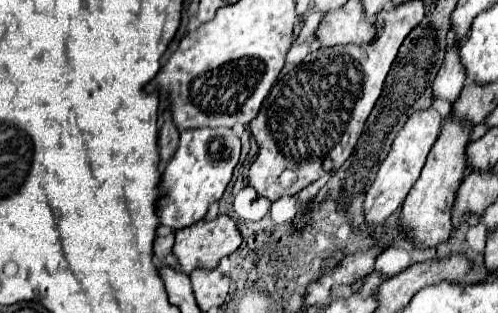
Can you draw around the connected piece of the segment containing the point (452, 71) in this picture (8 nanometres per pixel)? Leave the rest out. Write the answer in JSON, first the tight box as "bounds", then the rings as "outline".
{"bounds":[434,41,464,101],"outline":[[[452,41],[446,51],[446,59],[434,79],[434,97],[446,99],[446,101],[456,101],[460,95],[460,89],[464,87],[464,65],[460,65],[460,55],[458,55],[458,43]]]}

